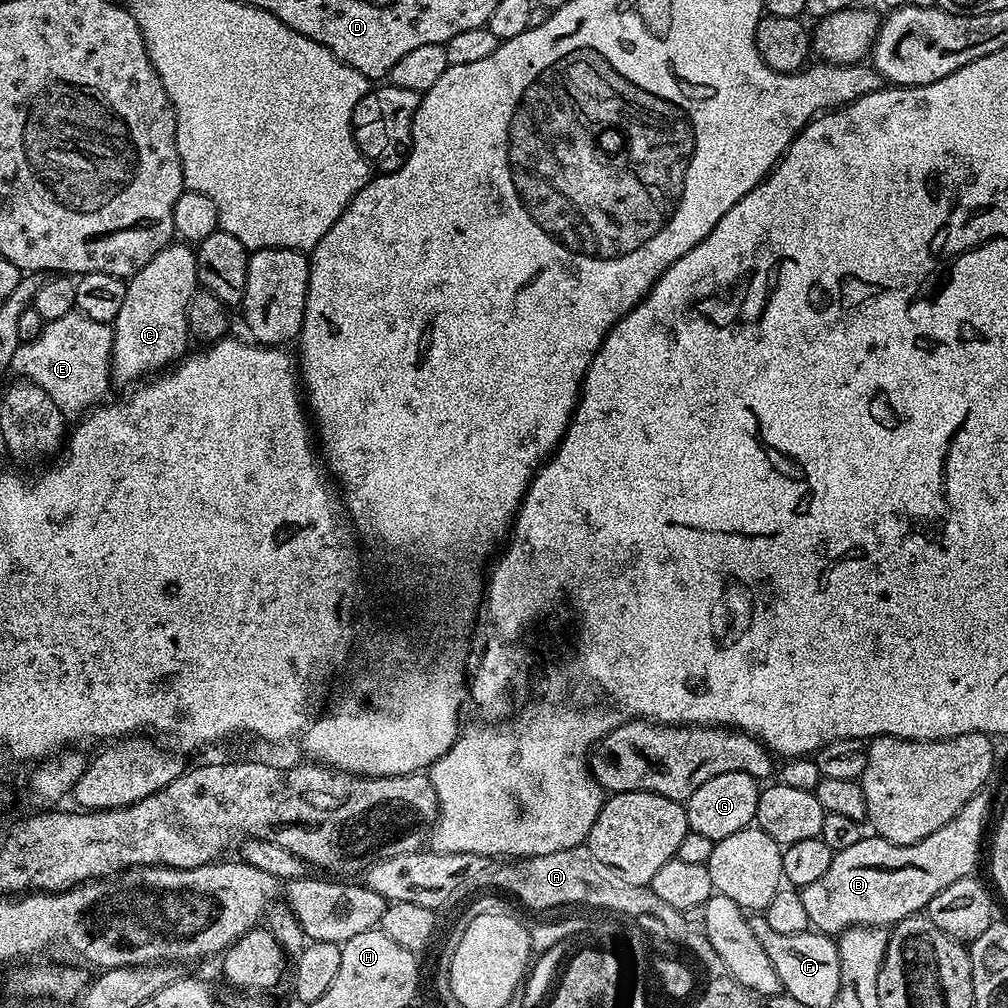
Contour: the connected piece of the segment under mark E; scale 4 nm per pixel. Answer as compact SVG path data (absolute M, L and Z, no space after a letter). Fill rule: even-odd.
M72 311L47 321L37 339L19 343L11 359L11 371L46 391L66 416L81 415L104 397L110 385L113 327Z

